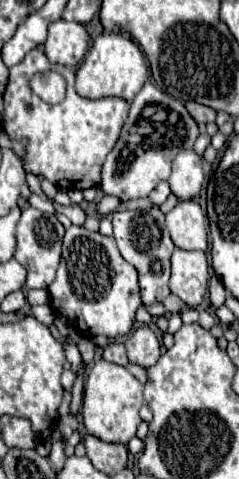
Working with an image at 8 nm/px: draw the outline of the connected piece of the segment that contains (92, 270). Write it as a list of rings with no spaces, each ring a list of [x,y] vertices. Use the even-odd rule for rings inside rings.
[[[71,225],[63,237],[63,259],[55,281],[49,285],[51,307],[57,315],[69,317],[71,323],[89,337],[105,335],[109,339],[123,337],[135,323],[135,311],[141,307],[137,273],[127,263],[113,237],[91,233],[79,225]]]

